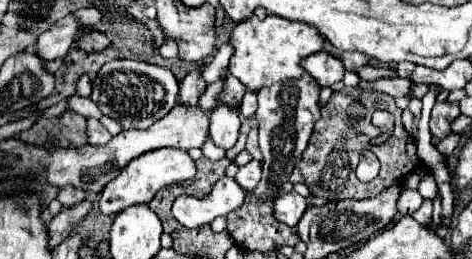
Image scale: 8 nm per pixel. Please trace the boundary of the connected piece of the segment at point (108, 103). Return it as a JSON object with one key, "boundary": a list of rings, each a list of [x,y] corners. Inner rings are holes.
{"boundary":[[[113,59],[99,69],[93,81],[91,99],[103,115],[121,123],[123,129],[143,129],[169,113],[177,103],[177,93],[179,83],[169,69],[135,59]]]}

